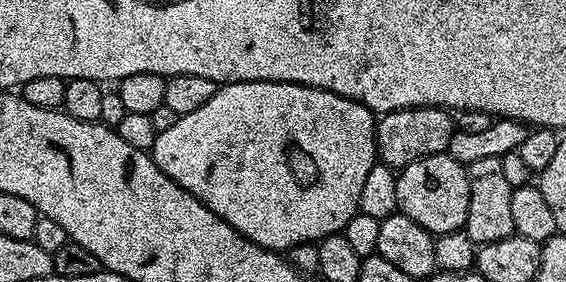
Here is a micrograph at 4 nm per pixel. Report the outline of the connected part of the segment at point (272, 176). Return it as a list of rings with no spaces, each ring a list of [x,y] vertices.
[[[229,82],[220,85],[213,97],[202,108],[197,108],[188,114],[180,114],[173,128],[165,128],[165,132],[157,136],[153,157],[157,168],[161,168],[165,176],[169,176],[197,200],[201,200],[203,206],[209,207],[214,214],[221,216],[221,220],[230,224],[238,234],[243,234],[249,240],[253,240],[253,244],[266,250],[289,252],[294,246],[300,246],[306,242],[318,243],[321,238],[343,233],[345,224],[349,224],[349,220],[353,220],[353,216],[359,213],[361,187],[365,184],[365,176],[369,176],[369,168],[377,165],[376,121],[376,115],[369,108],[337,92],[302,86],[296,82]]]

